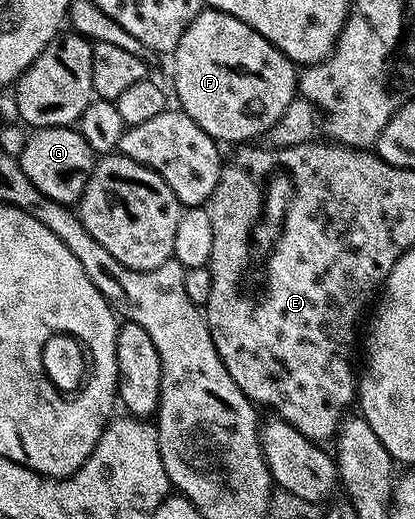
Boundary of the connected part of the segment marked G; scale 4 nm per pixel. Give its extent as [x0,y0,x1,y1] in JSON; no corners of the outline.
[17,125,96,207]

